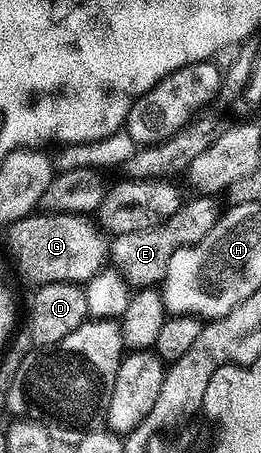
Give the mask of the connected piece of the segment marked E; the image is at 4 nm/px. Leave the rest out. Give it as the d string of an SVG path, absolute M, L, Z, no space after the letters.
M194 196L191 202L183 201L168 220L140 232L115 234L108 242L108 262L115 271L122 275L130 288L154 288L162 283L168 272L168 260L180 248L196 244L212 232L220 209L213 197Z

